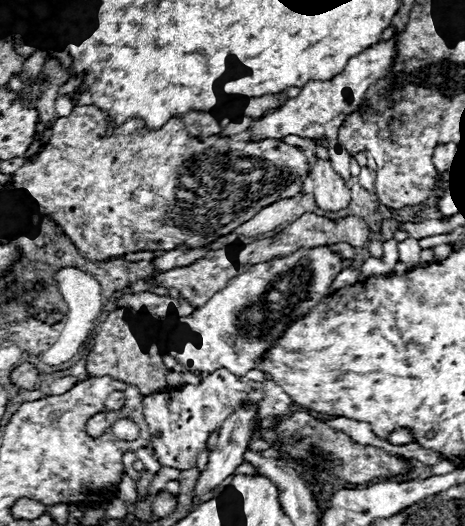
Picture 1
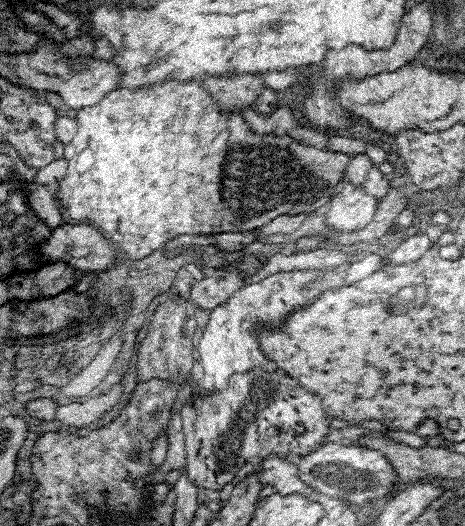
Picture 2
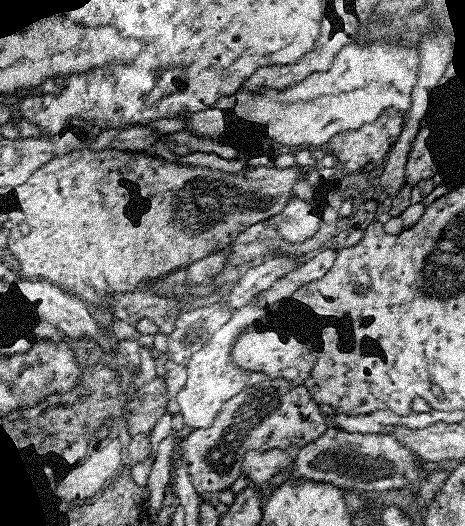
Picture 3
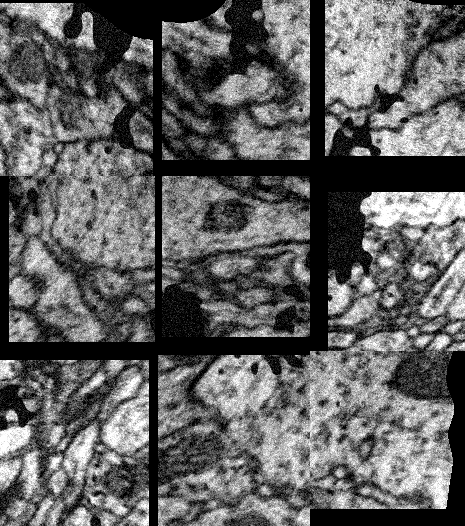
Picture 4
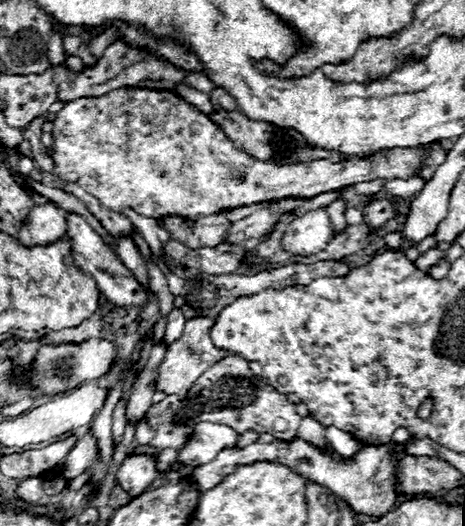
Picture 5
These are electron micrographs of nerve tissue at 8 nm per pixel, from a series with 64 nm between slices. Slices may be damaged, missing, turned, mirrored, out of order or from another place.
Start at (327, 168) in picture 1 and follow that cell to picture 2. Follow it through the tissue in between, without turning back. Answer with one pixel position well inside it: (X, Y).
(349, 209)

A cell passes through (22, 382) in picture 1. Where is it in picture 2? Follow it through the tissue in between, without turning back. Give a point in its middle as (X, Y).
(44, 408)

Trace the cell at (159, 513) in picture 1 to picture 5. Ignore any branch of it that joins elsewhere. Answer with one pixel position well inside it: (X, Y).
(136, 472)

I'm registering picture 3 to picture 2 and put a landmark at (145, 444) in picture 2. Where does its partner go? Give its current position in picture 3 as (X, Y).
(147, 479)

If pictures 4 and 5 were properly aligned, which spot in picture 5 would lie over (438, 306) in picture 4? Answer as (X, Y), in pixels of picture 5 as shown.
(432, 220)

